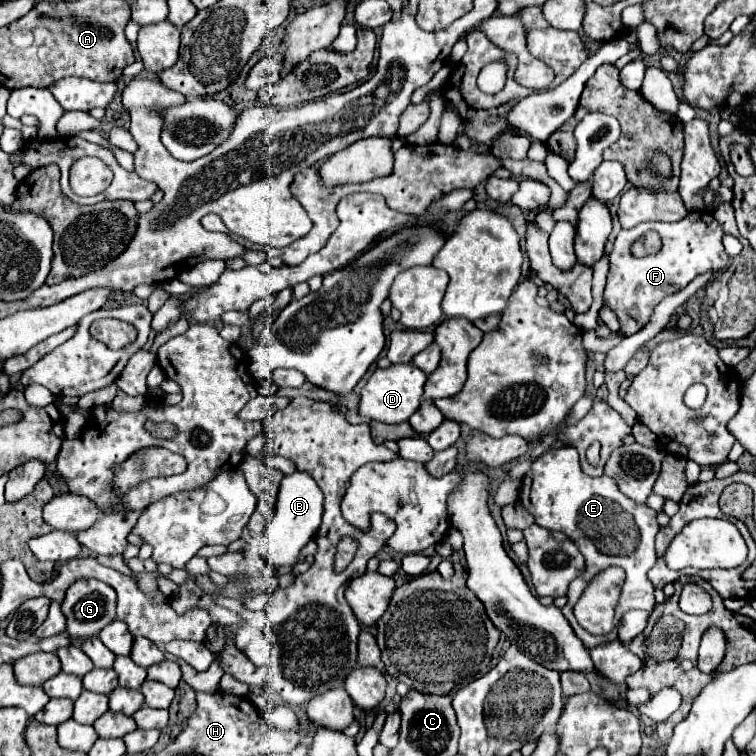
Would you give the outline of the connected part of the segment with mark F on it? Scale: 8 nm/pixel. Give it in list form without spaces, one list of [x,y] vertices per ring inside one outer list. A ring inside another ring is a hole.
[[[706,210],[702,212],[690,212],[680,222],[644,222],[630,230],[620,230],[614,248],[610,252],[610,272],[604,288],[604,304],[618,316],[620,330],[618,334],[622,338],[628,338],[642,330],[650,318],[654,308],[670,294],[676,294],[678,290],[686,288],[698,274],[704,274],[708,270],[720,272],[728,266],[730,258],[724,252],[722,246],[722,228],[714,220],[714,216]],[[654,230],[662,238],[662,248],[654,256],[634,258],[630,254],[630,244],[640,238],[644,232]]]

